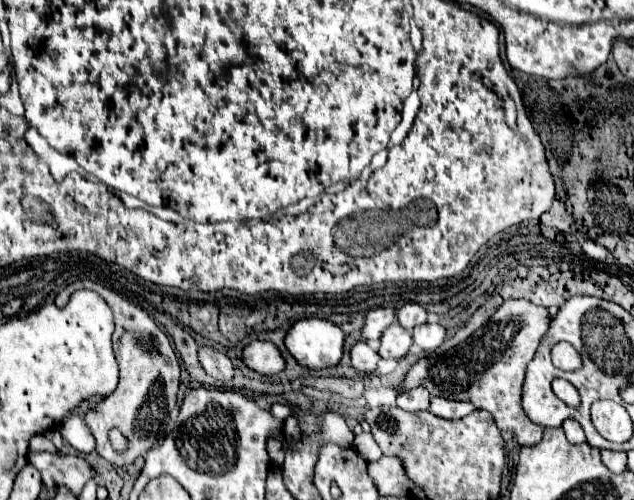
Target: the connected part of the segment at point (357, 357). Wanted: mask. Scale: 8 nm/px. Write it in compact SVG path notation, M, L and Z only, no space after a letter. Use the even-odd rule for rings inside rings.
M381 338L377 342L365 342L360 340L351 348L351 362L353 368L359 372L359 376L367 376L377 368L379 362L379 354L377 354L380 347Z

